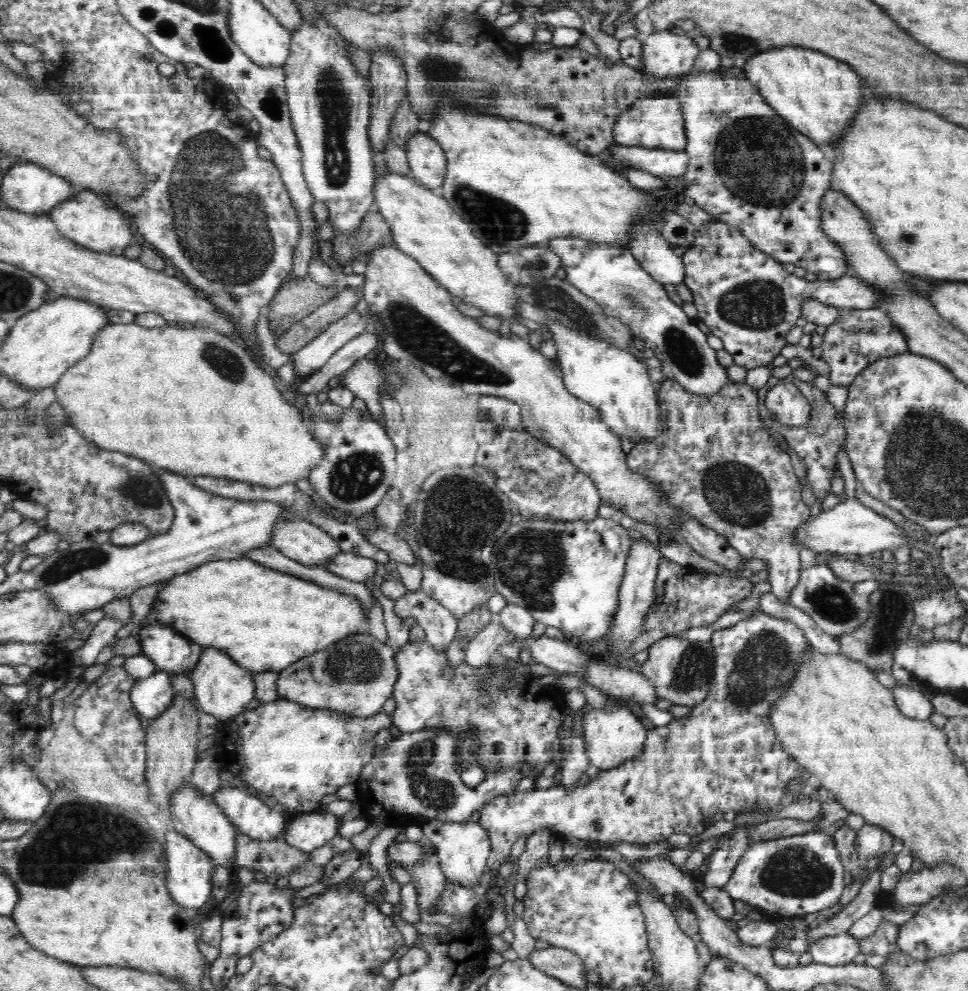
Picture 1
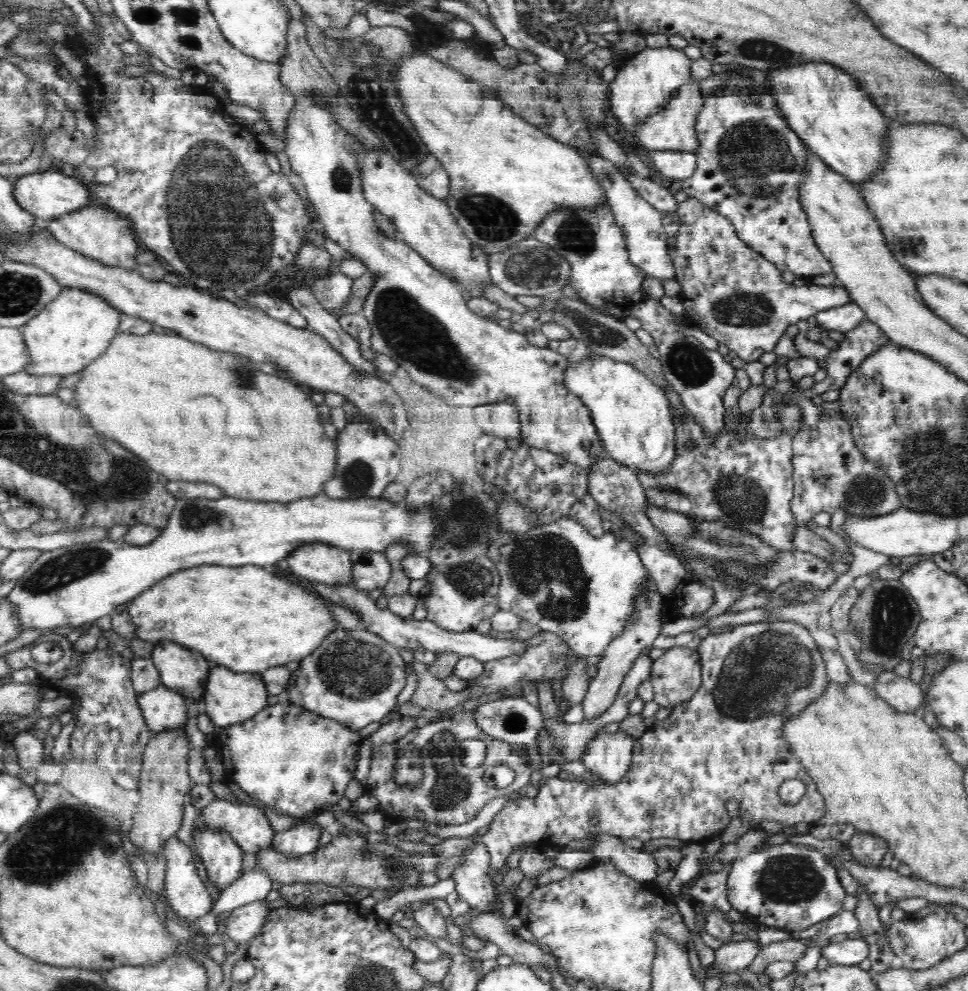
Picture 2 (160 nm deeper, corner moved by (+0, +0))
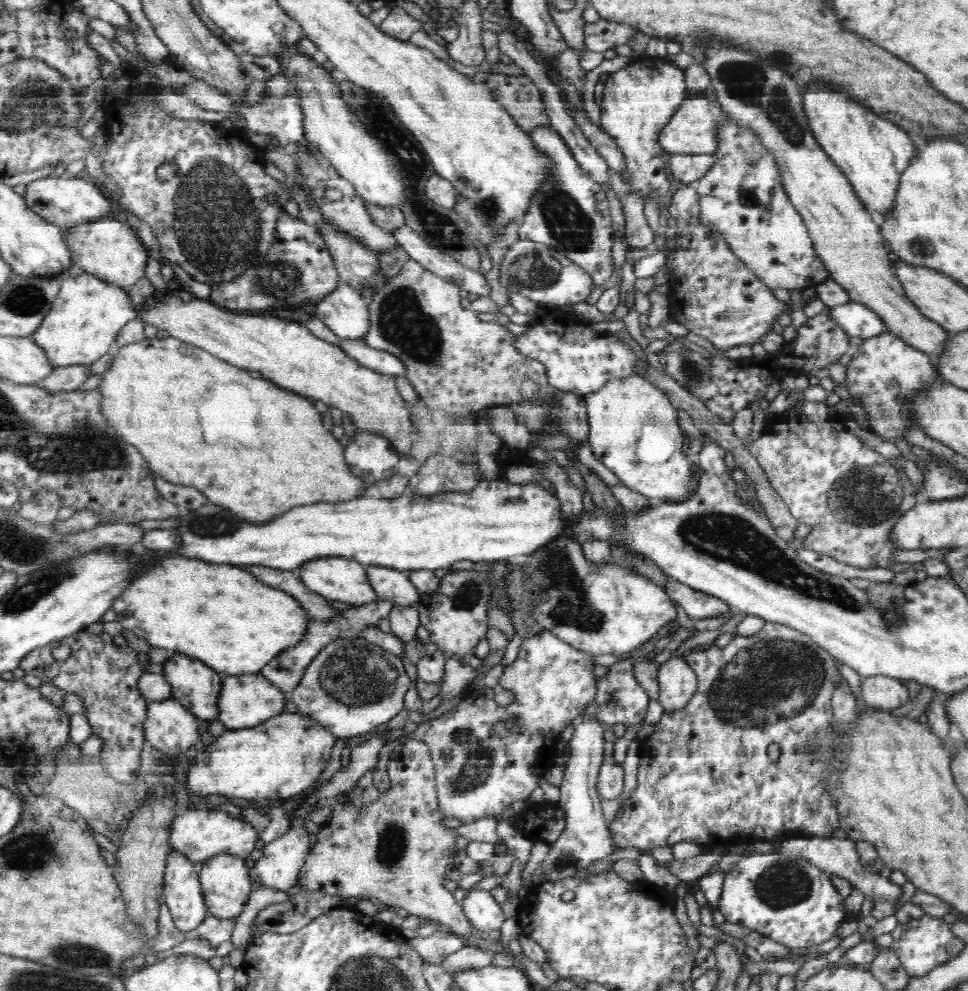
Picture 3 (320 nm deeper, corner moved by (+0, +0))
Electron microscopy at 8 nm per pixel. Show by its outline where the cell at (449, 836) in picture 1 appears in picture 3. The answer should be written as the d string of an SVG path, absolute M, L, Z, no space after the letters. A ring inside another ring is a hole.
M472 889L463 900L463 911L476 929L500 929L505 917L490 891Z

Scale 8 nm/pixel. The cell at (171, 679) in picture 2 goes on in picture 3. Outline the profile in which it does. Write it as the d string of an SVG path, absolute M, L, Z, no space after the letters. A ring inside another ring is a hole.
M178 658L176 664L166 664L162 674L169 683L172 698L184 708L192 711L200 720L217 719L217 696L221 692L222 674L198 660L188 658Z

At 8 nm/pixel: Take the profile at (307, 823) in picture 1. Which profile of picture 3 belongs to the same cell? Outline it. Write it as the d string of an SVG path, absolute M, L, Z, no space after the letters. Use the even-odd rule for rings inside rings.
M292 826L288 832L265 844L263 856L251 870L255 880L272 890L290 890L295 885L297 874L307 860L314 841L304 826Z

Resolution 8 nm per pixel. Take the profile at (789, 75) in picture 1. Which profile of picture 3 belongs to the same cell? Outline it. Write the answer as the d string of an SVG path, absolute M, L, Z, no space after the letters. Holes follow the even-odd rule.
M826 83L802 91L802 107L809 131L825 154L848 177L856 197L864 206L884 214L893 205L898 181L908 168L917 140L911 139L886 118L870 112L870 108L852 102L848 94L834 92L832 86L828 88L822 84Z

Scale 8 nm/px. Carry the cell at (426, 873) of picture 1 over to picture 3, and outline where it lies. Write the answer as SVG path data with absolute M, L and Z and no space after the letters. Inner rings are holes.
M436 931L429 937L408 939L407 942L416 949L424 962L436 966L442 965L446 956L467 945L466 939L461 935L442 931Z

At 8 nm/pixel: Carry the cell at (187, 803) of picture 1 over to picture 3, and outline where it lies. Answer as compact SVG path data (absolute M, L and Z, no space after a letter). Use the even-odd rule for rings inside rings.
M228 852L214 853L202 864L199 869L199 881L203 889L204 900L207 905L207 914L222 919L236 919L248 902L252 890L251 870L246 866L245 859L232 856Z

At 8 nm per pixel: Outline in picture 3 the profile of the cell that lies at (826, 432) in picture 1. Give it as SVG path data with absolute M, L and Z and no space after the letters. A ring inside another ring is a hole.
M790 407L781 413L779 413L780 418L776 420L778 424L772 424L766 428L766 434L762 434L754 444L748 446L748 451L752 453L752 456L758 461L758 466L766 469L770 479L774 485L774 490L778 493L778 496L785 502L785 506L789 508L792 516L797 520L797 524L806 524L806 526L811 526L811 532L805 537L801 545L810 550L814 550L819 554L824 554L825 556L830 556L833 560L838 560L838 562L844 562L846 564L851 564L851 566L856 566L857 568L886 568L889 569L894 566L892 558L897 554L898 550L896 546L890 545L890 538L887 538L887 533L896 524L897 518L904 516L904 512L908 512L908 509L912 508L918 501L916 500L916 495L913 494L912 481L906 475L904 468L898 463L898 460L888 459L882 454L878 453L874 448L868 446L862 442L858 436L850 434L850 432L844 432L844 440L838 440L838 430L832 428L832 424L828 422L826 426L818 428L814 422L808 422L806 420L806 414L804 414L804 409Z

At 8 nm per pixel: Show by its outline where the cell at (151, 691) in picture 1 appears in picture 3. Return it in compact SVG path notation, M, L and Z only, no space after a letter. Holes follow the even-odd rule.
M170 698L164 700L164 702L148 701L145 739L152 746L161 750L164 756L173 755L182 759L184 753L196 744L198 734L197 716L192 711L184 708L176 699Z

